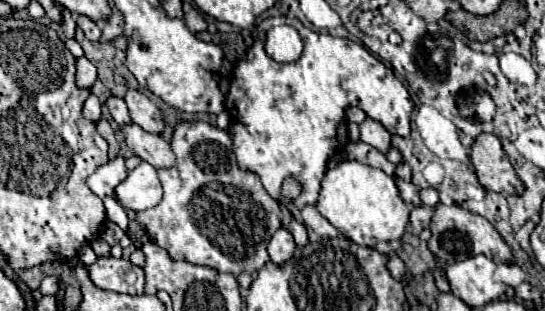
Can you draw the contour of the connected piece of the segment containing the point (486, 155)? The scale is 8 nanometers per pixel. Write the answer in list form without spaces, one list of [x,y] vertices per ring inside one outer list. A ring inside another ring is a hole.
[[[481,133],[473,143],[469,159],[471,165],[477,169],[475,173],[479,177],[479,183],[485,189],[503,195],[517,195],[525,191],[497,135]]]

